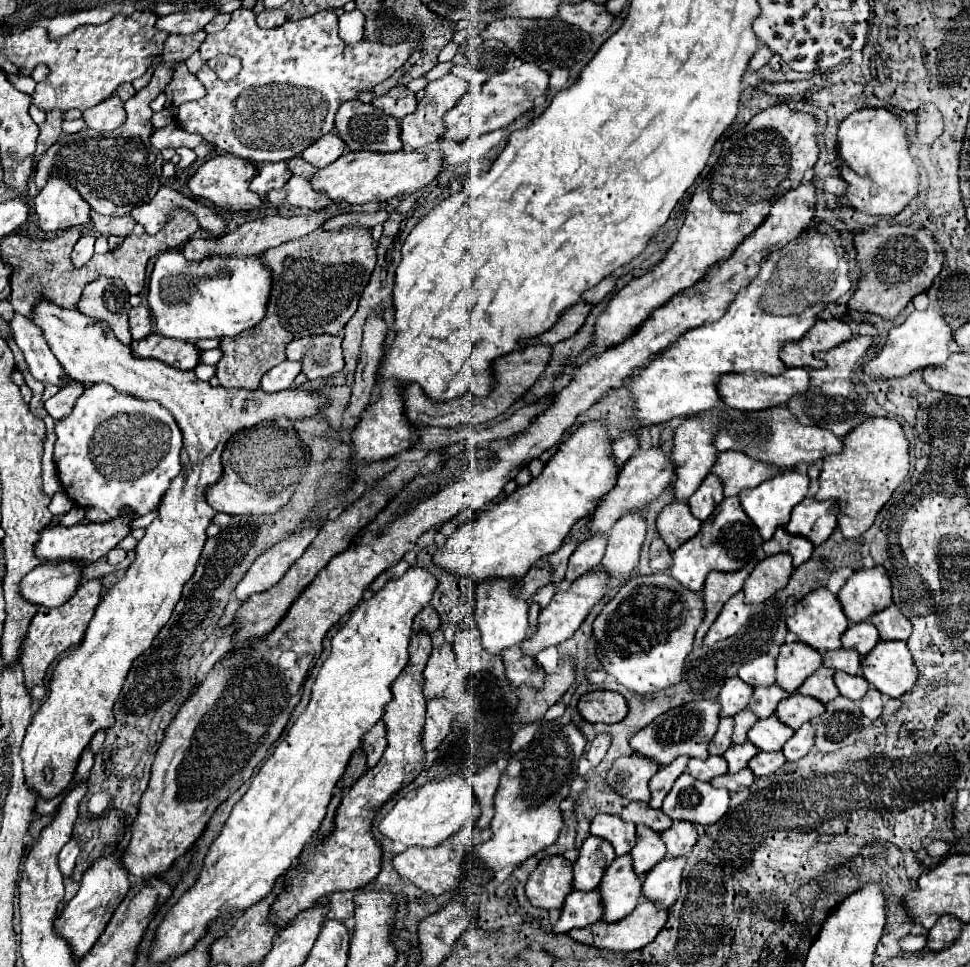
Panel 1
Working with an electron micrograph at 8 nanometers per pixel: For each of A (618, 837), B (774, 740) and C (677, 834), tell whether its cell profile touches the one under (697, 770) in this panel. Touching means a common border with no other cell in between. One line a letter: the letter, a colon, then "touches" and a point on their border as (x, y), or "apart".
A: apart
B: apart
C: apart

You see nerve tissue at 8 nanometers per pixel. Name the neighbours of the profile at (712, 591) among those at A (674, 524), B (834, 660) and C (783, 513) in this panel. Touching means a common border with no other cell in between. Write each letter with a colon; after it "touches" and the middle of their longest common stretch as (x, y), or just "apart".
A: apart
B: apart
C: apart

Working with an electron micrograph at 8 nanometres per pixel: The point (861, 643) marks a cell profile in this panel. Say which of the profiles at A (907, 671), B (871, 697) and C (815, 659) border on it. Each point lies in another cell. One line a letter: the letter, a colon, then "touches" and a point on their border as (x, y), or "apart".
A: touches (871, 649)
B: apart
C: apart

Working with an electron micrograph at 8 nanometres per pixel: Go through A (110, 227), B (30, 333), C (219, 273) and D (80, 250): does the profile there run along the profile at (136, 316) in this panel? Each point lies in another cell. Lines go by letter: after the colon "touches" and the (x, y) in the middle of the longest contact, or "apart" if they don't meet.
A: apart
B: apart
C: touches (151, 318)
D: apart

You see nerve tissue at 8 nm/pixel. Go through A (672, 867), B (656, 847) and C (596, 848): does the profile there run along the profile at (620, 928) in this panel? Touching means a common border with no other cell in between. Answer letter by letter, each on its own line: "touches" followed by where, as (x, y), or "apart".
A: touches (654, 904)
B: apart
C: apart

